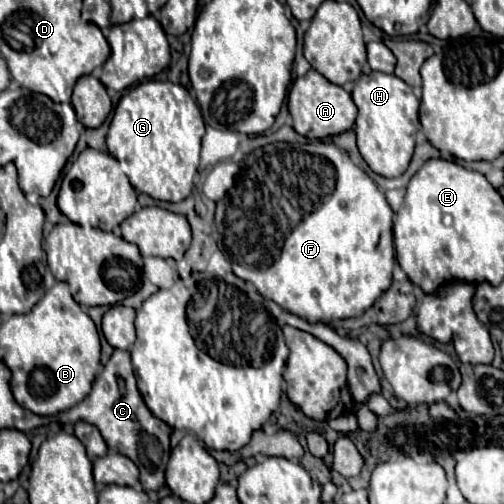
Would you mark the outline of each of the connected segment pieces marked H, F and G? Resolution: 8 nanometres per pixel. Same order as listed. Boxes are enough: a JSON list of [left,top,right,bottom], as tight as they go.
[[351,71,419,177],[215,141,395,323],[107,79,203,203]]

